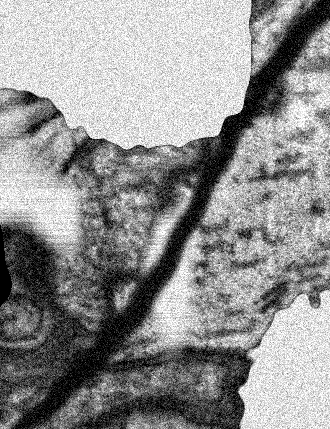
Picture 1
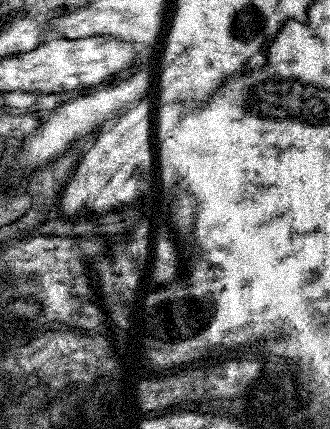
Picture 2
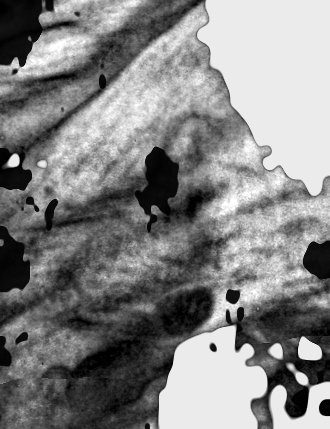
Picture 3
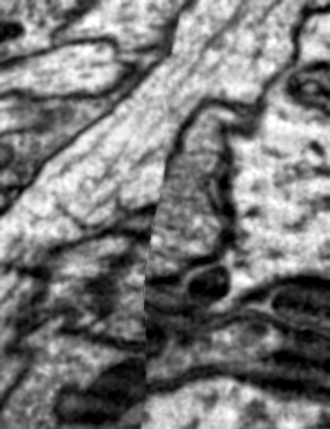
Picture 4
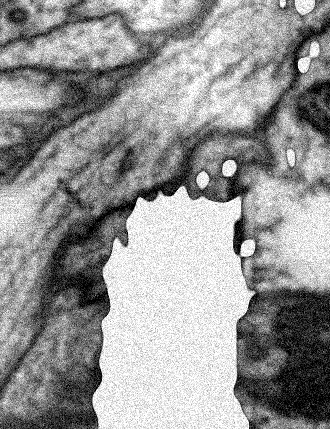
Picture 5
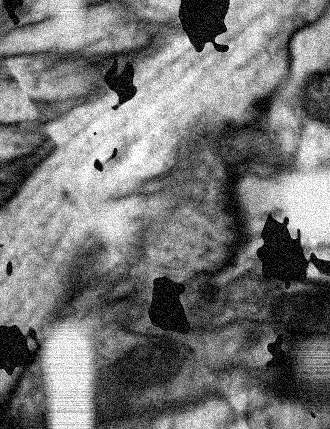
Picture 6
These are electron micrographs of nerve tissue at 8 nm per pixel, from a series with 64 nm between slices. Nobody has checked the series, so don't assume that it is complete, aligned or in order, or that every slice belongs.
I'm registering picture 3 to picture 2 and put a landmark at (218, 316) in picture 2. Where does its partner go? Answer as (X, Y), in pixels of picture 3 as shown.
(209, 312)

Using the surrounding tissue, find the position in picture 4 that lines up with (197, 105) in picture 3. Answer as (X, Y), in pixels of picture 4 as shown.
(212, 83)

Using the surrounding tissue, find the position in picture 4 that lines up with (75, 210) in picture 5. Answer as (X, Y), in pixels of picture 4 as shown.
(74, 230)

